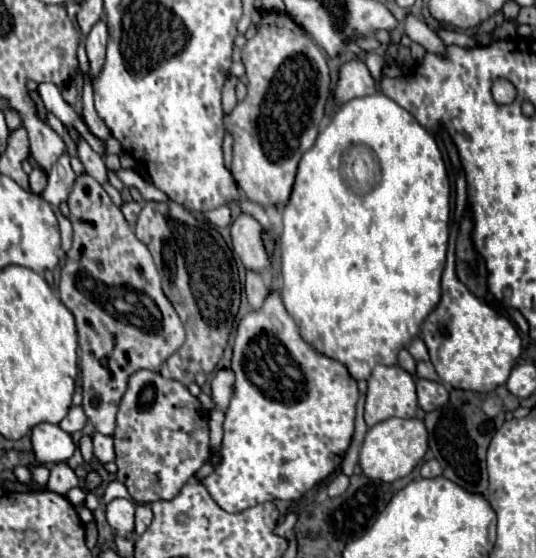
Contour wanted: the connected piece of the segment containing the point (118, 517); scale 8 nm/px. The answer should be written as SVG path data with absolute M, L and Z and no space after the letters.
M114 498L110 504L106 504L106 520L120 536L126 536L132 532L134 510L136 506L130 500Z

